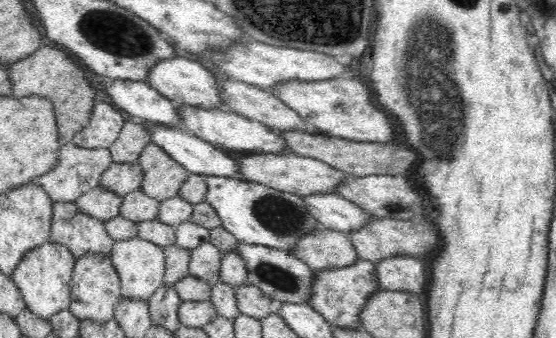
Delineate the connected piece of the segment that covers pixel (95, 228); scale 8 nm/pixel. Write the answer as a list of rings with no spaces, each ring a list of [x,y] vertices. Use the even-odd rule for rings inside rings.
[[[54,202],[49,241],[66,246],[76,259],[87,253],[100,253],[108,256],[115,239],[108,235],[104,223],[104,220],[80,212],[76,202]]]

